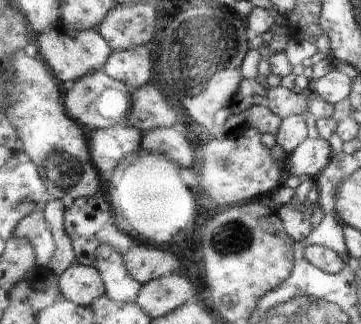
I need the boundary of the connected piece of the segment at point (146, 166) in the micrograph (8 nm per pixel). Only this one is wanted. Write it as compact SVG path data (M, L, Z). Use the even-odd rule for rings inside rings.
M143 147L122 162L115 170L111 184L114 214L123 214L143 238L155 244L169 244L175 240L177 234L195 226L197 196L183 182L181 166L177 162Z

